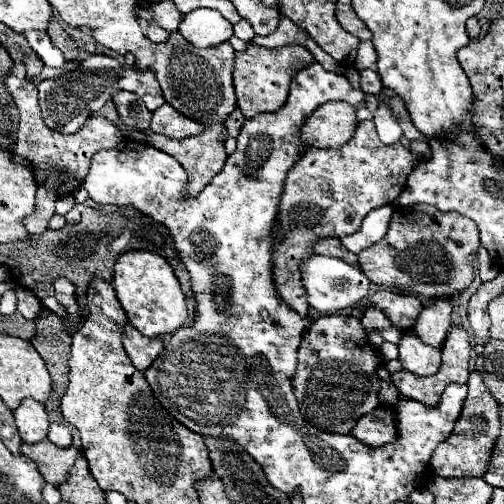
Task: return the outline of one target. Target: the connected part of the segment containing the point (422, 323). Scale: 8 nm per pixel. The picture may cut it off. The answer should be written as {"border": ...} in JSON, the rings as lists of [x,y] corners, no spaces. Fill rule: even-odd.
{"border":[[[437,298],[433,306],[425,308],[417,320],[417,324],[411,328],[425,344],[433,348],[441,348],[447,330],[451,326],[451,298]]]}

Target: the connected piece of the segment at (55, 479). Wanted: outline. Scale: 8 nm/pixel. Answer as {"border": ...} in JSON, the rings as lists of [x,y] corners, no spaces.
{"border":[[[45,438],[37,444],[21,444],[21,454],[29,456],[37,464],[45,482],[59,486],[69,476],[79,450],[73,446],[57,448],[51,440]]]}

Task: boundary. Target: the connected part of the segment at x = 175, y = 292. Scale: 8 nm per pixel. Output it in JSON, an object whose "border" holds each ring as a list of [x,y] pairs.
{"border":[[[147,250],[125,252],[115,262],[113,288],[117,292],[119,304],[129,318],[129,324],[135,326],[143,336],[163,336],[175,332],[187,320],[185,294],[179,286],[177,276],[173,274],[171,264],[159,254]]]}

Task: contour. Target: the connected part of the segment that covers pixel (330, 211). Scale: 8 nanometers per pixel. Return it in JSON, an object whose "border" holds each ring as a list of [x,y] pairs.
{"border":[[[363,120],[359,122],[355,136],[339,148],[309,148],[303,158],[291,168],[291,172],[287,174],[285,180],[285,192],[279,204],[279,216],[277,216],[277,228],[281,228],[283,238],[279,238],[279,242],[275,244],[275,266],[273,266],[273,274],[275,274],[275,282],[277,282],[277,290],[281,294],[281,298],[293,306],[293,310],[297,308],[297,312],[301,316],[307,316],[309,306],[307,306],[307,296],[305,296],[305,288],[301,284],[301,276],[297,270],[297,264],[301,264],[301,260],[305,260],[305,256],[313,256],[313,250],[309,248],[309,244],[315,244],[319,238],[327,238],[327,236],[345,236],[345,234],[353,234],[361,228],[363,218],[375,210],[381,208],[385,204],[391,204],[405,188],[407,176],[413,172],[413,168],[417,166],[417,158],[399,142],[399,144],[381,144],[377,130],[373,128],[373,120]]]}

